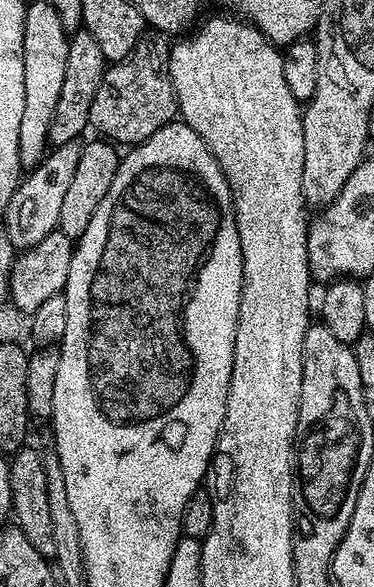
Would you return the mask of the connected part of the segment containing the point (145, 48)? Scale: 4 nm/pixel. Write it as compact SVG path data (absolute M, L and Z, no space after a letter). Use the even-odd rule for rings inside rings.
M152 30L140 37L136 49L128 57L105 71L88 119L89 125L93 129L96 127L101 137L120 146L135 146L177 119L176 92L168 73L169 51L169 37Z

